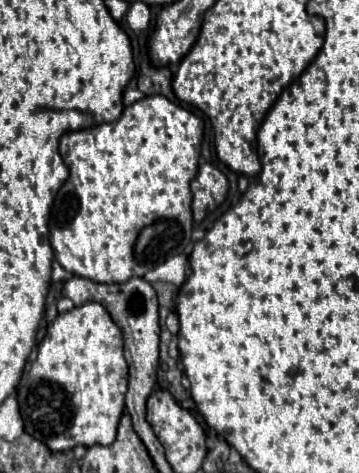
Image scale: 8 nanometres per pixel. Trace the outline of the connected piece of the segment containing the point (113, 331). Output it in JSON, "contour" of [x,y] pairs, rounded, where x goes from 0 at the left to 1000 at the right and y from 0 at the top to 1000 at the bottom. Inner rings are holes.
{"contour":[[[245,638],[162,664],[111,723],[72,812],[50,829],[67,905],[84,922],[117,930],[139,956],[312,939],[351,825],[357,770],[340,740],[340,702],[284,643]]]}

